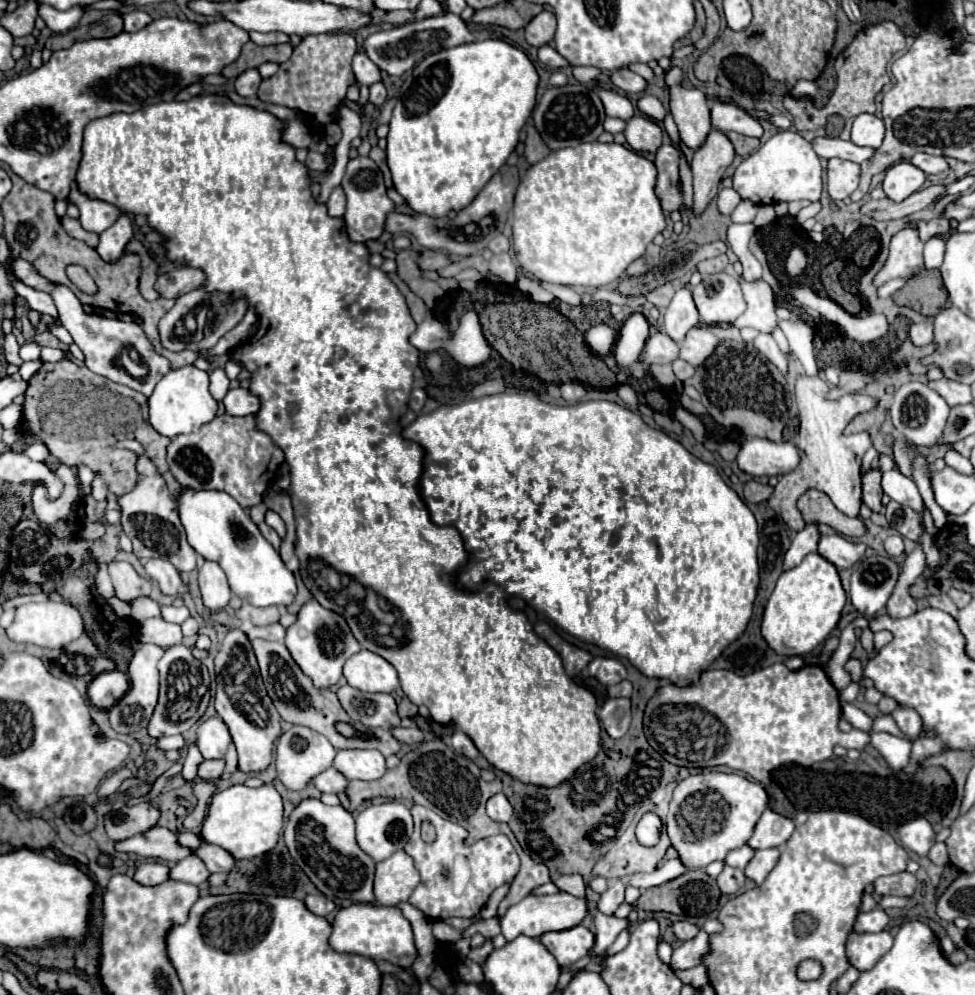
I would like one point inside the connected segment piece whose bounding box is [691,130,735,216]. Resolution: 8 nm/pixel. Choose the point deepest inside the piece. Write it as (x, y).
(709, 163)

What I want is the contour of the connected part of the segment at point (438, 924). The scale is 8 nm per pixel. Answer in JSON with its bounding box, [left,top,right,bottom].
[432,920,461,943]

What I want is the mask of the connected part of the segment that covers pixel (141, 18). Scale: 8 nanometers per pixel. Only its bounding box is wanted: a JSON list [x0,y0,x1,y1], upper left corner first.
[123,10,151,32]

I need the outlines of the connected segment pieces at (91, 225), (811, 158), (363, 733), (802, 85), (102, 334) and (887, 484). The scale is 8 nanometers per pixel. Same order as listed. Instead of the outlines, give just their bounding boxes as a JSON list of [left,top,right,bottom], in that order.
[[69,184,123,234],[733,130,823,204],[251,640,401,756],[791,80,819,100],[11,256,171,396],[881,468,923,514]]

